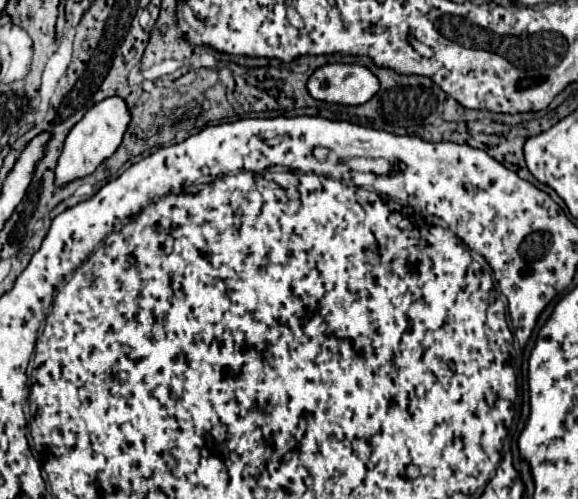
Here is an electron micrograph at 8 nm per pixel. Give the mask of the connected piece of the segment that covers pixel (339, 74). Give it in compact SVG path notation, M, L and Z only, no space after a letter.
M328 63L318 67L308 79L308 91L314 99L342 105L362 105L380 87L380 81L364 65Z

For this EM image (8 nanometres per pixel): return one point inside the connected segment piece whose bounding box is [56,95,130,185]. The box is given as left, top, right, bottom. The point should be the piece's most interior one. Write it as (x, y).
(95, 138)

